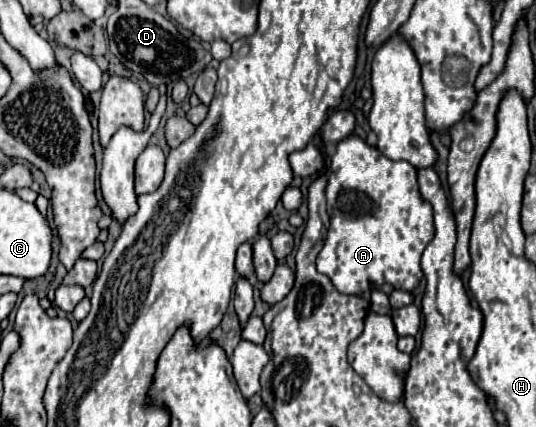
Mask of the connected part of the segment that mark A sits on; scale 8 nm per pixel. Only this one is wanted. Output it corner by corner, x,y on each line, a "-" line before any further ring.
349,135
335,147
325,193
331,227
317,257
317,271
327,275
337,291
343,291
345,295
363,295
373,285
383,283
389,283
395,289
413,291
423,279
423,271
419,267
421,253
435,237
433,209
427,201
423,201
419,193
417,169
407,161
391,161
389,157
379,153
377,147
367,145
357,135

